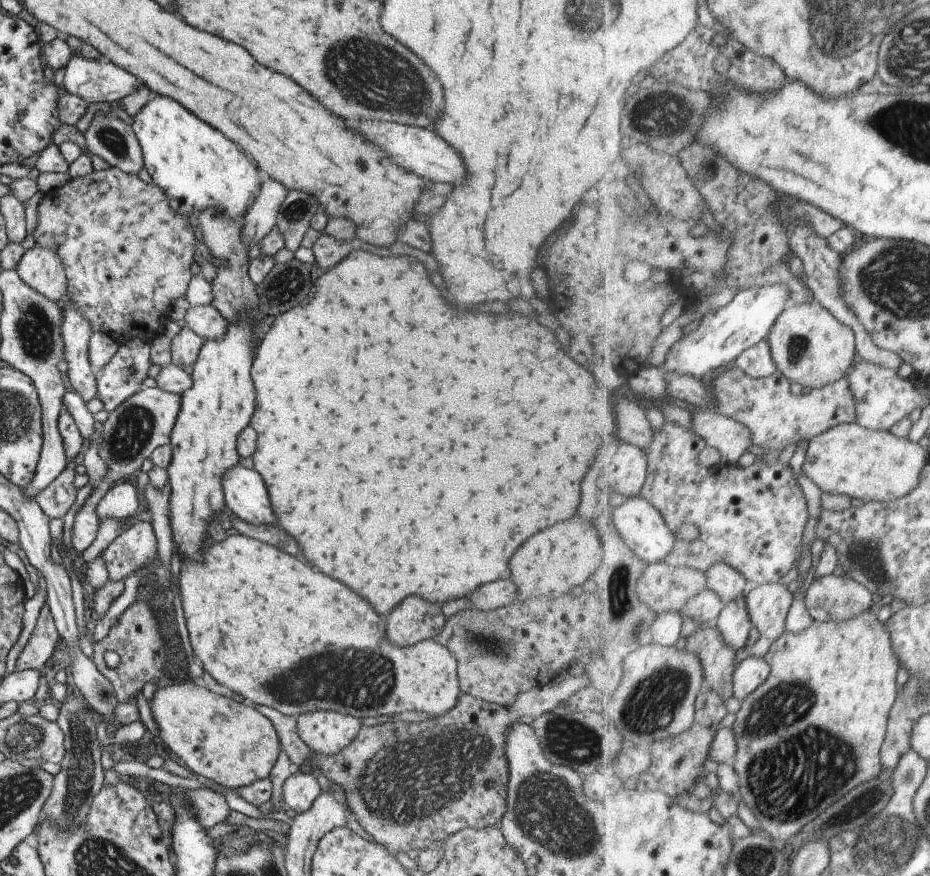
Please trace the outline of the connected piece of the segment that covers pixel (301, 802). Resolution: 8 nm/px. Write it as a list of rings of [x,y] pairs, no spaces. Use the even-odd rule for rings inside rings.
[[[297,770],[283,782],[282,800],[287,808],[297,815],[311,808],[315,798],[320,794],[320,788],[311,774],[303,774]]]

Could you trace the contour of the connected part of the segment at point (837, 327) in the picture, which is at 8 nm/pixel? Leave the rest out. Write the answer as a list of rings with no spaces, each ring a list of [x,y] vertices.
[[[816,300],[804,304],[789,304],[780,319],[774,324],[768,338],[773,361],[778,372],[785,374],[791,380],[791,383],[800,383],[802,387],[810,390],[825,388],[827,384],[844,379],[849,368],[860,359],[856,348],[856,333],[853,332],[853,328],[849,328],[847,324],[837,320],[825,306],[822,306]]]

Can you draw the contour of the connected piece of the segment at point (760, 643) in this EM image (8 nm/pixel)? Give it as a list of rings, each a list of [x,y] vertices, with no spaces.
[[[780,582],[761,584],[747,595],[747,608],[760,635],[753,647],[758,656],[765,657],[772,645],[785,635],[785,620],[796,598],[787,587]]]

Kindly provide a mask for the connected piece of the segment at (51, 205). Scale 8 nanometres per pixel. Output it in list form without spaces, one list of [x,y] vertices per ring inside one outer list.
[[[114,167],[107,168],[107,170],[93,170],[87,176],[73,178],[67,184],[43,193],[41,202],[37,204],[37,226],[33,230],[33,240],[43,248],[51,248],[59,256],[66,277],[66,296],[69,296],[71,304],[83,314],[83,318],[89,320],[93,331],[109,333],[119,343],[125,343],[127,340],[135,338],[150,344],[154,338],[162,336],[162,333],[165,332],[165,324],[170,322],[173,304],[177,304],[177,298],[186,294],[192,276],[190,267],[191,263],[194,262],[193,256],[196,248],[193,229],[187,217],[181,216],[177,210],[169,206],[167,196],[154,183],[144,183],[137,176],[125,174]]]

